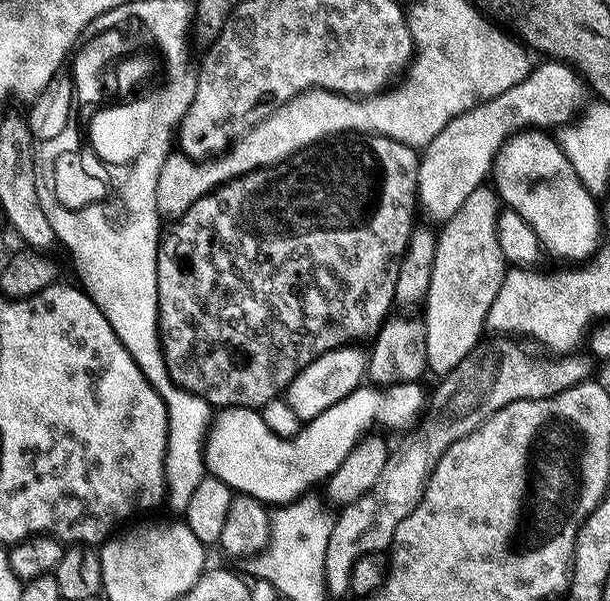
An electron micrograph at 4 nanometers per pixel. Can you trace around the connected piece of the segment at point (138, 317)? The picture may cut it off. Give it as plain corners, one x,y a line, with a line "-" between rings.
130,195
122,196
115,208
107,203
95,203
91,207
81,208
83,215
79,215
75,209
67,215
67,223
59,219
55,223
55,238
60,244
64,243
72,257
75,258
75,271
79,274
78,282
91,296
91,300
105,313
109,325
113,325
113,333
129,349
133,361
145,373
149,385
157,389
157,393
165,401
169,413
169,441
167,442
167,498
166,502
179,513
186,513
189,509
189,501
193,498
193,492
197,485
208,478
207,456
207,432
211,430
213,422
213,407
200,395
194,395
179,387
173,381
173,377
167,368
167,362
163,356
163,343
159,340
159,278
157,277
157,265
159,264
159,245
161,242
161,216
157,209
157,195
151,195
147,199
151,203
151,211
143,211
143,215
135,215
135,211
126,211
128,207
139,207
139,199
132,199

